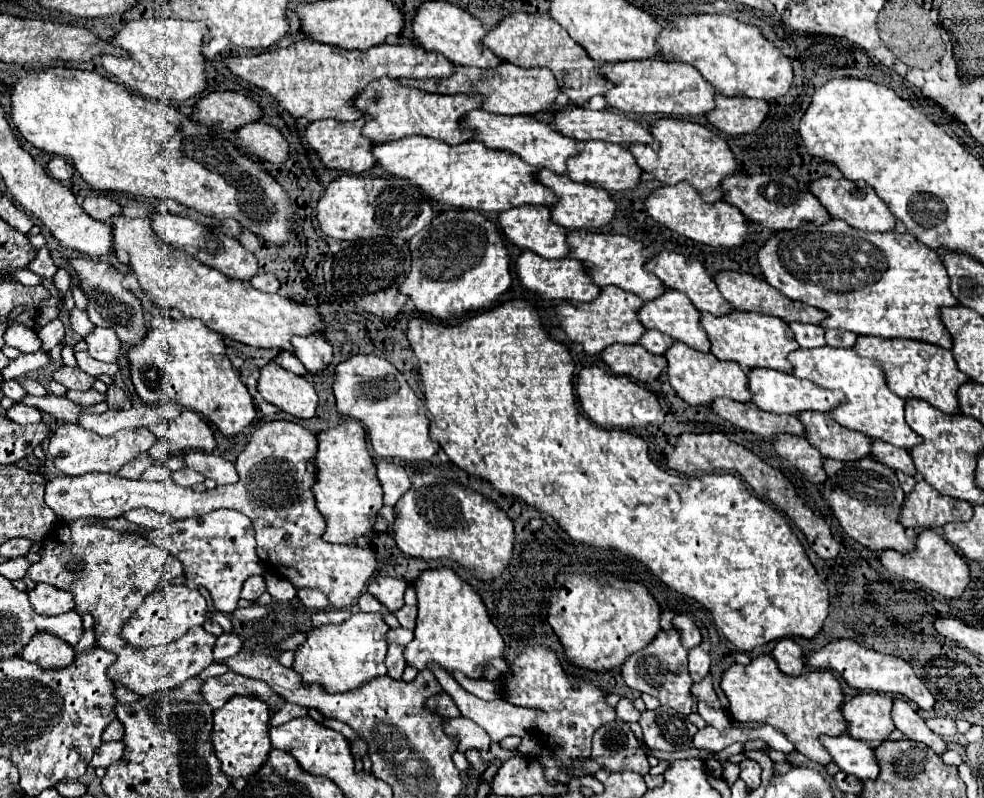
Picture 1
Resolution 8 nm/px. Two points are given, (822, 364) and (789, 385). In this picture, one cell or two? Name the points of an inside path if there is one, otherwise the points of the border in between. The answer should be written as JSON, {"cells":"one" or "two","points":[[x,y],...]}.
{"cells":"two","points":[[793,374],[800,379],[812,381],[812,383],[820,387],[844,392],[846,396],[845,404],[834,409],[830,414]]}

